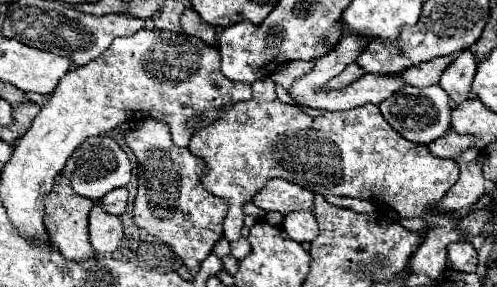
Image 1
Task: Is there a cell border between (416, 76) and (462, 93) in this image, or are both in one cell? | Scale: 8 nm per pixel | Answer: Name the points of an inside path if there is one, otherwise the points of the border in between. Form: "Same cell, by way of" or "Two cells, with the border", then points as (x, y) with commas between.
Two cells, with the border (439, 84), (440, 78), (442, 77), (444, 70), (457, 58), (457, 55)

